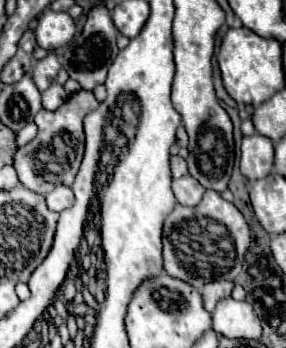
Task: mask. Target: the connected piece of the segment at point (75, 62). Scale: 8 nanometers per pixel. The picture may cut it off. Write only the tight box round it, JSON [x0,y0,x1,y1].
[64,21,118,91]

